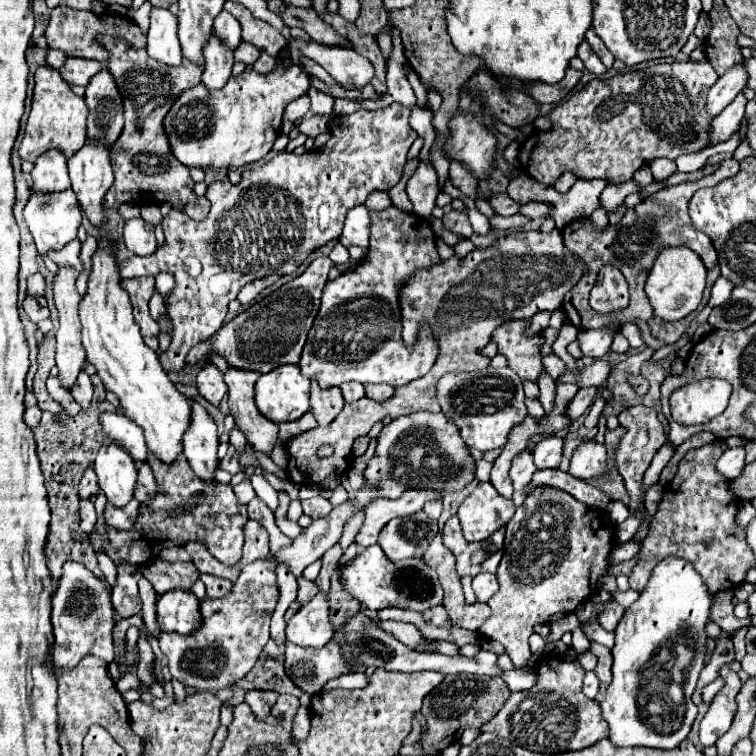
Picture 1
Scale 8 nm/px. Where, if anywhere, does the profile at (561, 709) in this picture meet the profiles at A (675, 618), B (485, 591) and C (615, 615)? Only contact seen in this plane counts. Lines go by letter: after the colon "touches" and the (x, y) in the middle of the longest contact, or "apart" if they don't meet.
A: touches (604, 718)
B: apart
C: apart

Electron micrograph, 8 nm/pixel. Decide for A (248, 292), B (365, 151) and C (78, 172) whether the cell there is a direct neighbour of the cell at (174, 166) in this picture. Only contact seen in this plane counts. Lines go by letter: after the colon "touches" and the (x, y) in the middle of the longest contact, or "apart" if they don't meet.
A: apart
B: touches (190, 216)
C: touches (113, 175)

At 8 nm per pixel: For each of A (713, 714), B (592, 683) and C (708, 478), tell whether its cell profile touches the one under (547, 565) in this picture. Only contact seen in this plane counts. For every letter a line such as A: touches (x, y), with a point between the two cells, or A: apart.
A: apart
B: apart
C: touches (636, 565)

